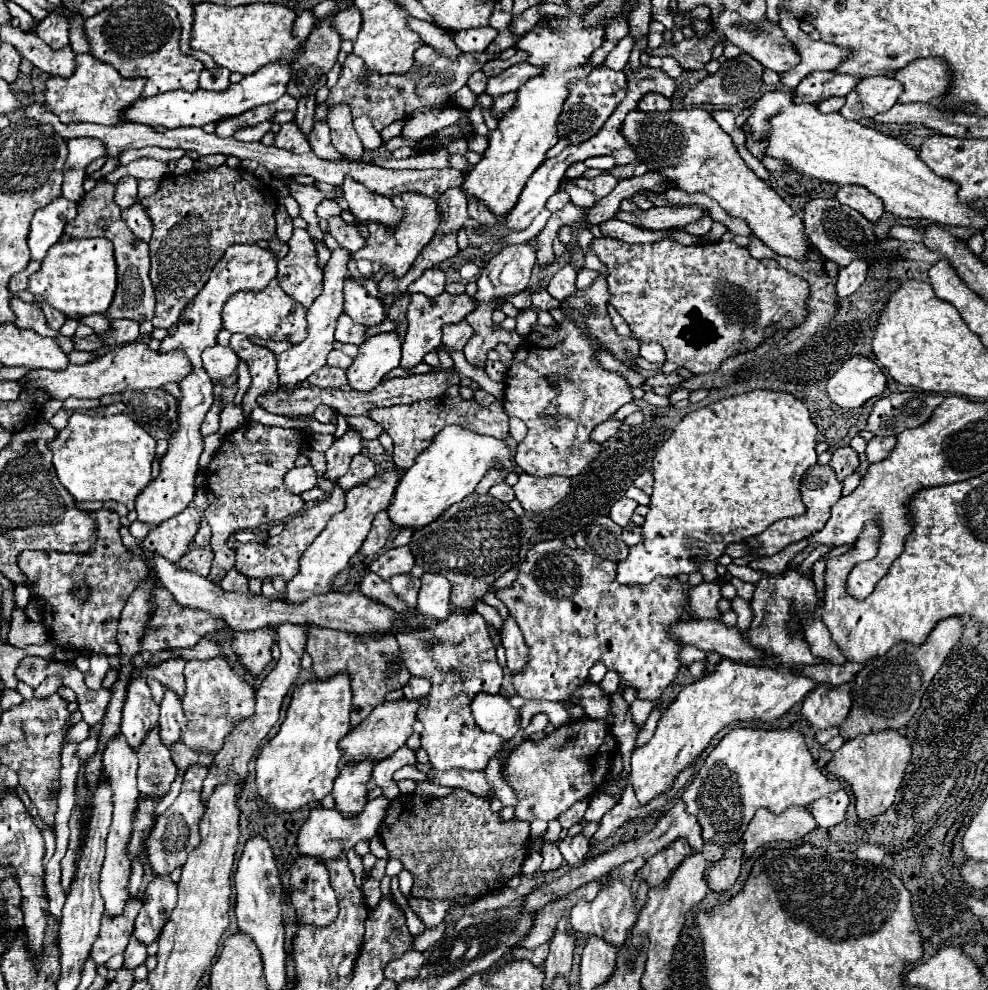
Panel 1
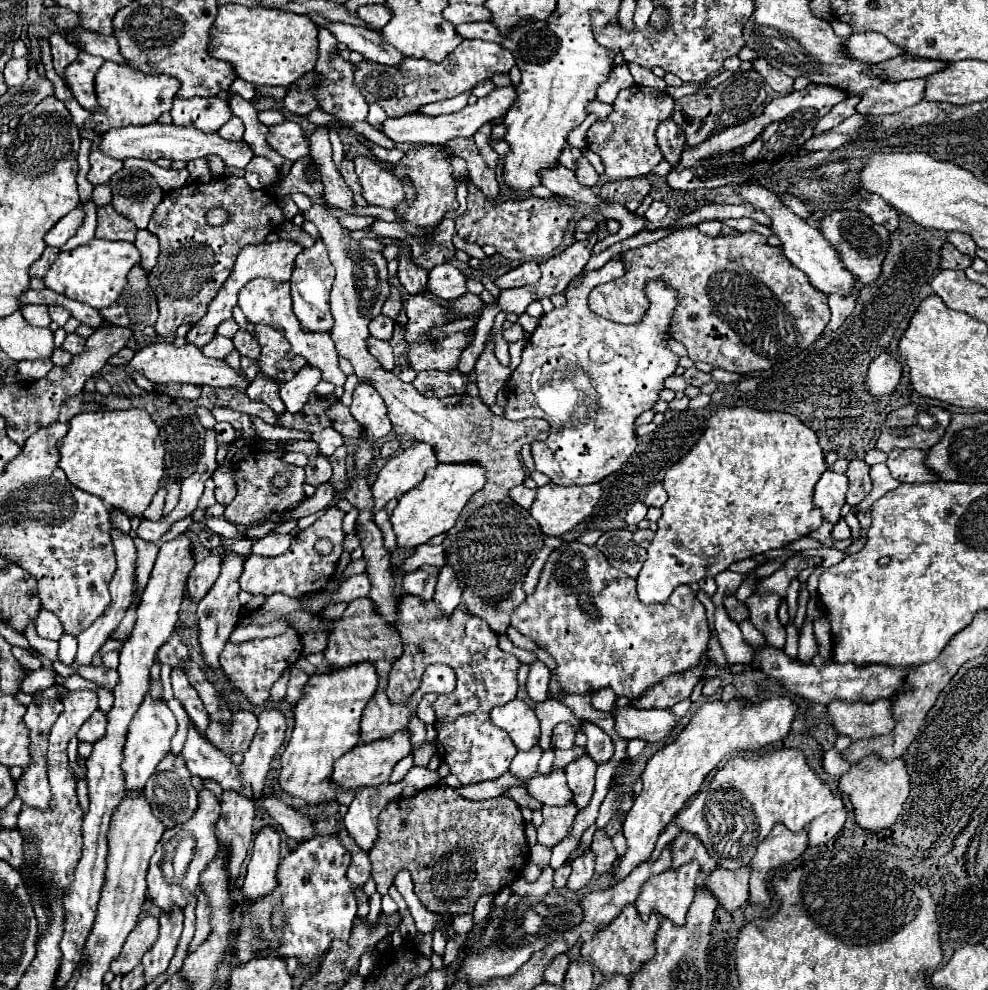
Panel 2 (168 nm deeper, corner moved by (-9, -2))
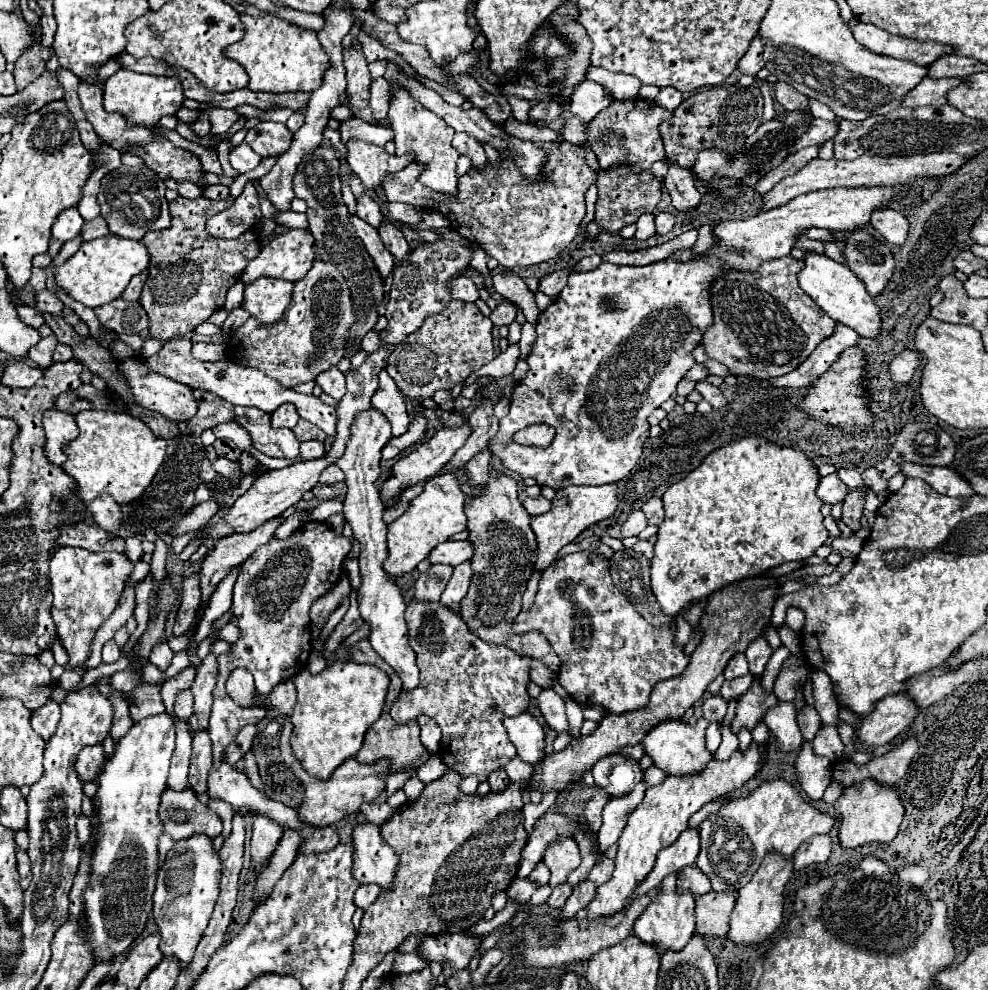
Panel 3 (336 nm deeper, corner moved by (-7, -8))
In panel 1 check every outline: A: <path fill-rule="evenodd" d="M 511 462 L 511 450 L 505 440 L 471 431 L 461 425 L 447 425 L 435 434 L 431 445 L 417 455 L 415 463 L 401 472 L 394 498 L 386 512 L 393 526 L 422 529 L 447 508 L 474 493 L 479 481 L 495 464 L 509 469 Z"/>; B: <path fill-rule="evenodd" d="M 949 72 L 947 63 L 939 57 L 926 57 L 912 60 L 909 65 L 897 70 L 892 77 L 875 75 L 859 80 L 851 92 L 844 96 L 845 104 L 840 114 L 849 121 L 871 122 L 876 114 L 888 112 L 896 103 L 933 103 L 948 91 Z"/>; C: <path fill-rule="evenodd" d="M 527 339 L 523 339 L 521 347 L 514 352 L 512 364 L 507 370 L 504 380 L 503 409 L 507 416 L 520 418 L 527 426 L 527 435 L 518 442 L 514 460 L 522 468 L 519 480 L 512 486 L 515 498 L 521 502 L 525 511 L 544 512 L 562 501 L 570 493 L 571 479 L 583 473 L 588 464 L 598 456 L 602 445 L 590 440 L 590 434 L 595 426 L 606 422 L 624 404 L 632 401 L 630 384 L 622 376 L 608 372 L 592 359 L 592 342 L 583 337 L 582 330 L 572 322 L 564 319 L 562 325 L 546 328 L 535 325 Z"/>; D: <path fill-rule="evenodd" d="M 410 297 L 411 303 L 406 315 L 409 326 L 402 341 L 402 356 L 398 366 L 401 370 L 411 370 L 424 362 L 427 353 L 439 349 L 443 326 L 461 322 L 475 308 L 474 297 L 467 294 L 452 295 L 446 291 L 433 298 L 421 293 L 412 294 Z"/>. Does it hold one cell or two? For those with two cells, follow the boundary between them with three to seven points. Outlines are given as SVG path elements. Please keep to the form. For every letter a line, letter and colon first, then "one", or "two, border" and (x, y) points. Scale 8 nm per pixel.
A: one
B: two, border (892, 76), (902, 86), (902, 91), (897, 98), (898, 102)
C: two, border (523, 472), (526, 471), (541, 477), (554, 474), (569, 477)
D: one

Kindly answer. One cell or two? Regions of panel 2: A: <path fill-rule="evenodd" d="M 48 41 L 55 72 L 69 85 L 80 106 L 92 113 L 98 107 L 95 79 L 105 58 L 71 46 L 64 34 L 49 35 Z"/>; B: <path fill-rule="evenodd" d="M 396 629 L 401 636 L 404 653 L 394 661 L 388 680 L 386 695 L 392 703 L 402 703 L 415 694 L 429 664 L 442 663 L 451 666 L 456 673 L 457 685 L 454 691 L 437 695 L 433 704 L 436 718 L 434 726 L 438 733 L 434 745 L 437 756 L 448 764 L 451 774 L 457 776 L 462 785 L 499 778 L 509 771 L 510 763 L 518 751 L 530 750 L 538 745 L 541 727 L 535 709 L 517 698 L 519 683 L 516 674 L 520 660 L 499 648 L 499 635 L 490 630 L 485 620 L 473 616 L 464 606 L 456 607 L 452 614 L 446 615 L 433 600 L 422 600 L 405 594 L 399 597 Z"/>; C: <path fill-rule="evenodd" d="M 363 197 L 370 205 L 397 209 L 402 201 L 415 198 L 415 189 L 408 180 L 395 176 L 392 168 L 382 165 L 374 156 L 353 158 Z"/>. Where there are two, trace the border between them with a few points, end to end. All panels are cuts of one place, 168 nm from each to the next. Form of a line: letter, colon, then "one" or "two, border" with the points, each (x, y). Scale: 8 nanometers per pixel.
A: two, border (81, 51), (64, 70), (64, 79), (69, 84)
B: two, border (516, 698), (502, 705), (497, 705), (489, 715), (490, 721), (502, 729), (519, 750)
C: one

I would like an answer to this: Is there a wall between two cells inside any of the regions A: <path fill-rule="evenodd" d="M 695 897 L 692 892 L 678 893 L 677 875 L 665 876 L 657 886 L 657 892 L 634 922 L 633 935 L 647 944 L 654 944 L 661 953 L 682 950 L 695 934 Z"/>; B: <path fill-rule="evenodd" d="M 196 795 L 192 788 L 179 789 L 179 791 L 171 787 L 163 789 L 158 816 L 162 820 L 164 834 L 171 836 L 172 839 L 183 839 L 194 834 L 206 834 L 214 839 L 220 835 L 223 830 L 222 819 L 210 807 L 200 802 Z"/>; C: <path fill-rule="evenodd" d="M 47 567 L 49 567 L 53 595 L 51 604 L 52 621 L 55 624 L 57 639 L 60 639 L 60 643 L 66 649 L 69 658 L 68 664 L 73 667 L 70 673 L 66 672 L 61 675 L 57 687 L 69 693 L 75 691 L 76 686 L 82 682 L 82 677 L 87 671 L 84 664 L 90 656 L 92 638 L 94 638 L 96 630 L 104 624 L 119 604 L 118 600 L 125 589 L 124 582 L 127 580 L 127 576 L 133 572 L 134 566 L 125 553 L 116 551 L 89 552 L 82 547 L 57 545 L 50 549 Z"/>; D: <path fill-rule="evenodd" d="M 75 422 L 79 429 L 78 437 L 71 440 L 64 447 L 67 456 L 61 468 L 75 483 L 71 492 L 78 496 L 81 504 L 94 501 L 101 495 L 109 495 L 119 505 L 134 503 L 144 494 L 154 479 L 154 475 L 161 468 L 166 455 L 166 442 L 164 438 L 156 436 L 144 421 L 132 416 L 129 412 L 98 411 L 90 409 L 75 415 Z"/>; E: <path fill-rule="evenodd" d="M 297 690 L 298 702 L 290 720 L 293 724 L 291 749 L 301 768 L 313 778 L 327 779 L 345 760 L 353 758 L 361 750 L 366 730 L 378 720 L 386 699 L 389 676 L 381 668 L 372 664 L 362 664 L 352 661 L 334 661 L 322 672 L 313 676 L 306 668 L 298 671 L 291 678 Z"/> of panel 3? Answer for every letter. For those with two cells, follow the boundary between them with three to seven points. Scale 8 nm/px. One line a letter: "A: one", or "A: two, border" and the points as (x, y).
A: one
B: one
C: one
D: one
E: one

